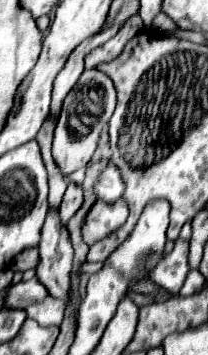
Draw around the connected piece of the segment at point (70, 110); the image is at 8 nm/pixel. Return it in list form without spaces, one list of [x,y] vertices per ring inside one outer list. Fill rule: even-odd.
[[[99,69],[83,71],[83,75],[79,77],[75,87],[69,91],[69,95],[63,101],[61,117],[53,139],[53,161],[61,169],[63,179],[69,179],[73,171],[85,167],[91,161],[99,133],[109,123],[113,109],[115,109],[115,87],[111,79],[103,75]]]

